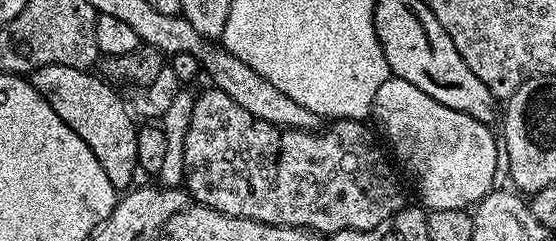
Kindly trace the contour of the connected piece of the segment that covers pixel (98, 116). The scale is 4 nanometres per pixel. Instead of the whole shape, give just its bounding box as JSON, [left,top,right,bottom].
[31,66,139,192]

